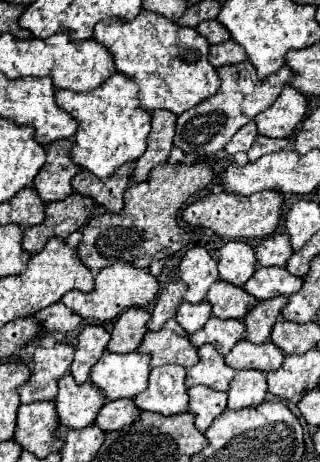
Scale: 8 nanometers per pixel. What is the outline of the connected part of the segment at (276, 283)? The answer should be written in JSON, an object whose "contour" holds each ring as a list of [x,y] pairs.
{"contour":[[[257,268],[253,276],[243,284],[243,290],[257,300],[267,300],[273,296],[291,296],[301,288],[303,280],[289,274],[285,268]]]}

